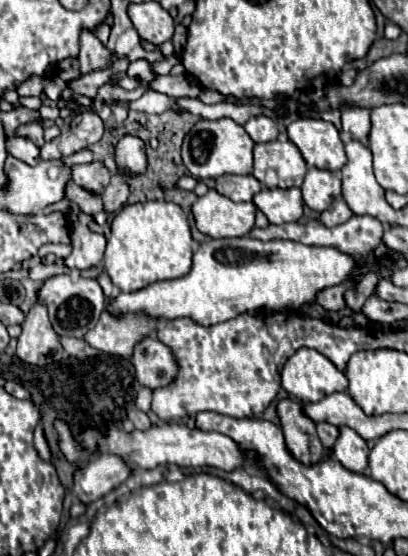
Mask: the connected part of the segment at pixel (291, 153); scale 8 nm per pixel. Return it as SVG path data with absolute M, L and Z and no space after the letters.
M267 142L267 144L255 144L255 172L253 176L263 184L265 170L275 168L279 174L279 188L293 188L301 186L303 176L307 172L307 164L299 152L299 148L293 142Z

